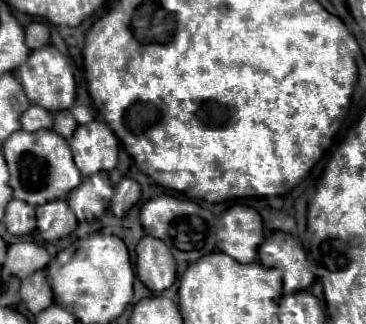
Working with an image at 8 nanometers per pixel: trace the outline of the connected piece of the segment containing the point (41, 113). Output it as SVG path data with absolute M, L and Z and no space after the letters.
M29 105L27 111L21 115L21 127L29 133L41 129L53 129L53 115L37 105Z

